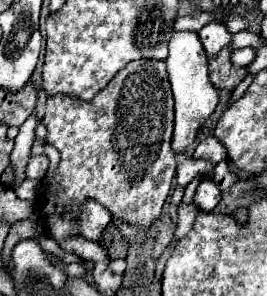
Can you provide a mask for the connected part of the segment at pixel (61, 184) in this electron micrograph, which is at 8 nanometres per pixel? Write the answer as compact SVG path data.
M130 61L114 75L114 79L102 89L102 93L96 93L92 101L76 101L76 97L64 97L64 93L48 97L42 123L48 127L48 143L62 155L56 175L48 181L42 181L36 199L44 213L46 229L56 241L78 235L74 219L76 215L72 213L72 207L80 207L88 197L104 205L112 215L118 215L120 219L136 223L140 227L150 225L160 215L176 171L176 159L170 145L174 131L174 99L164 61Z

